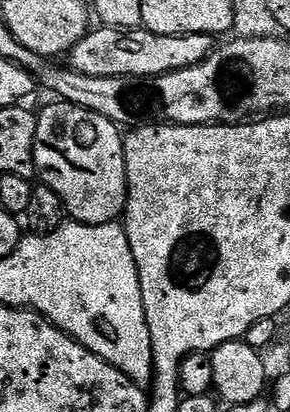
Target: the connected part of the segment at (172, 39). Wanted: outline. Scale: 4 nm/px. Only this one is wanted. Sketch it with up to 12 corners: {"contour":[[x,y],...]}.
{"contour":[[98,25],[68,52],[84,77],[156,77],[200,65],[204,33]]}

